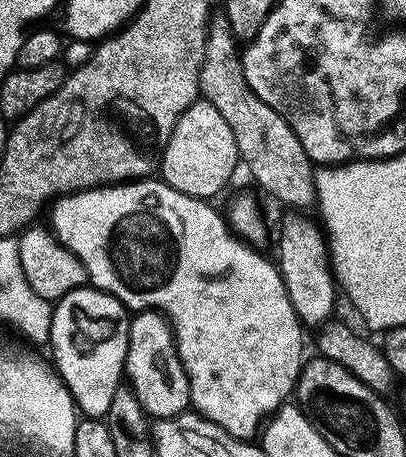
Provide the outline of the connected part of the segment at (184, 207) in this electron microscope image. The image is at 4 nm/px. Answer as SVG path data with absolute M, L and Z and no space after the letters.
M152 177L126 185L112 185L101 187L97 191L79 191L75 195L65 195L50 208L51 223L49 223L49 227L60 245L75 254L83 263L87 270L90 286L95 290L104 291L117 297L117 301L121 301L127 306L128 312L160 311L162 315L167 317L171 328L175 330L175 344L179 350L179 359L185 365L187 376L191 382L192 408L202 415L208 424L216 423L221 430L228 431L232 435L232 437L230 436L232 440L251 439L255 434L256 438L260 434L261 428L268 422L269 417L290 400L287 398L290 395L292 398L296 394L299 375L305 366L305 358L303 359L305 328L299 322L297 313L289 301L289 293L285 289L285 281L278 266L272 260L270 263L260 250L243 242L231 230L228 220L224 216L222 219L211 207L214 206L208 200L189 197L158 178Z

